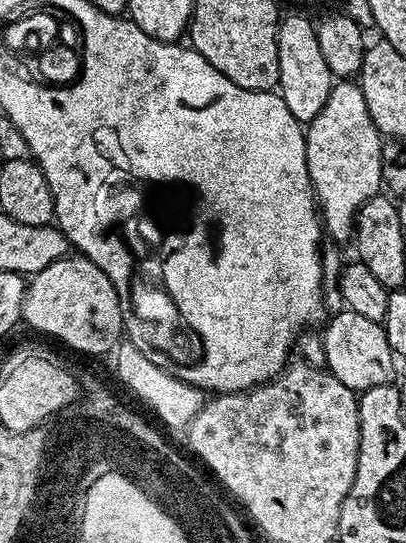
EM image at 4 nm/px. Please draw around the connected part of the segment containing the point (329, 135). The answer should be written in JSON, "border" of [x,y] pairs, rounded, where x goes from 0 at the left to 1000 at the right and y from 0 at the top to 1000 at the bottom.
{"border":[[[877,149],[820,151],[813,179],[803,193],[793,193],[793,208],[756,228],[754,304],[764,311],[764,333],[778,352],[783,387],[793,398],[793,414],[803,433],[828,448],[869,446],[877,431],[877,401],[887,398],[892,378],[911,370],[941,352],[941,250],[911,215],[911,201],[901,201],[901,179],[892,179],[892,164]]]}

